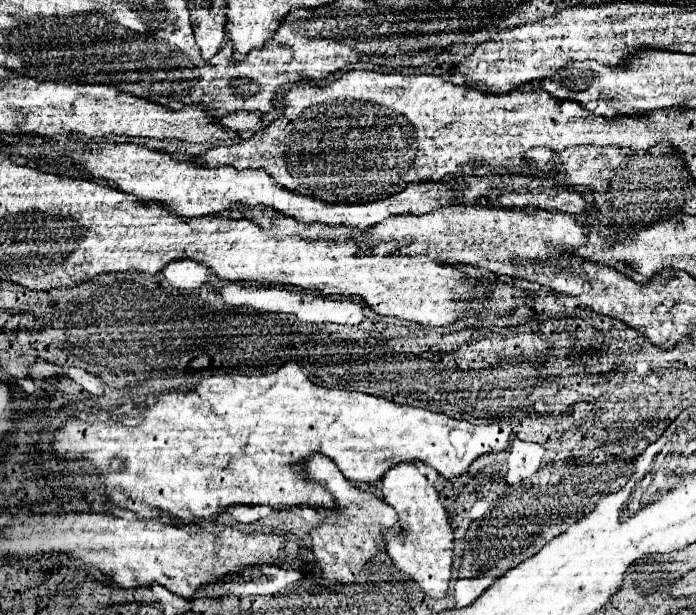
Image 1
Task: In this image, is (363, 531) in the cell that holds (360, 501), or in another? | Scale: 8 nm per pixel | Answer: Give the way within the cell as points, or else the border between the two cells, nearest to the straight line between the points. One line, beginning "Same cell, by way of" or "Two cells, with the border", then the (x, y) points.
Same cell, by way of (370, 511), (360, 525)

